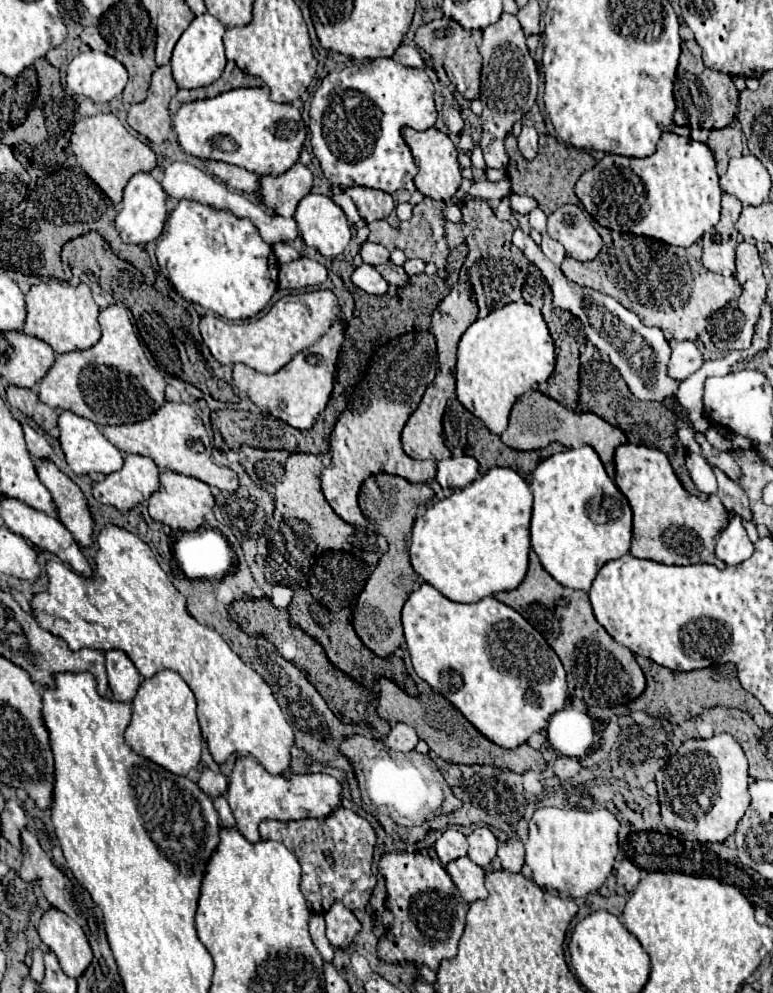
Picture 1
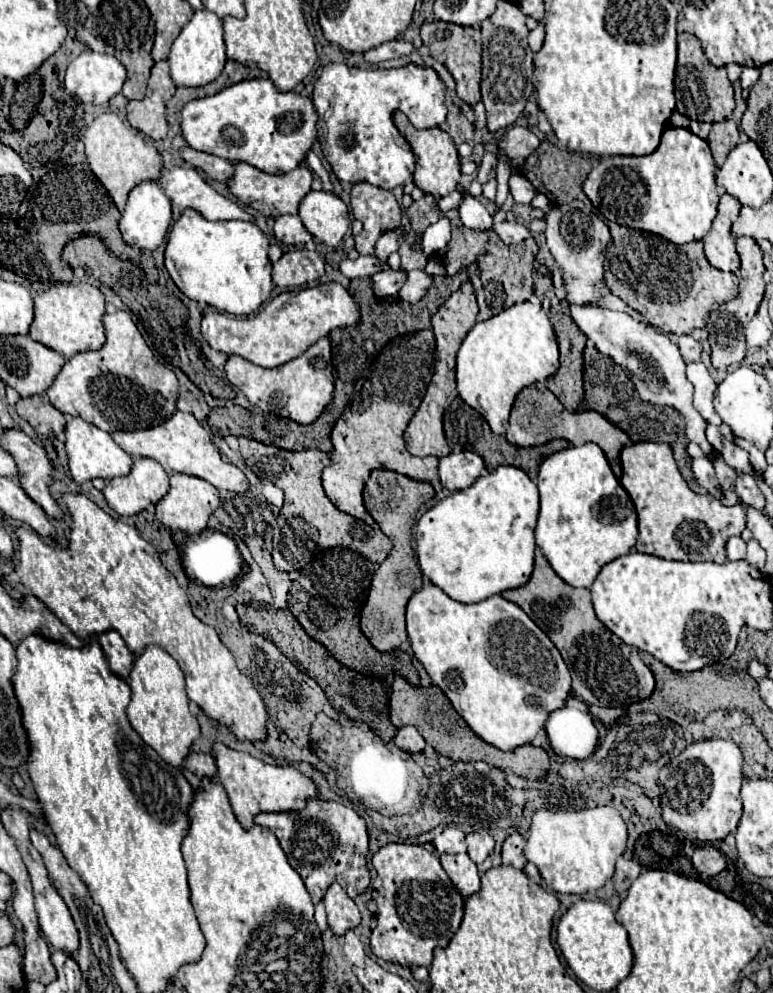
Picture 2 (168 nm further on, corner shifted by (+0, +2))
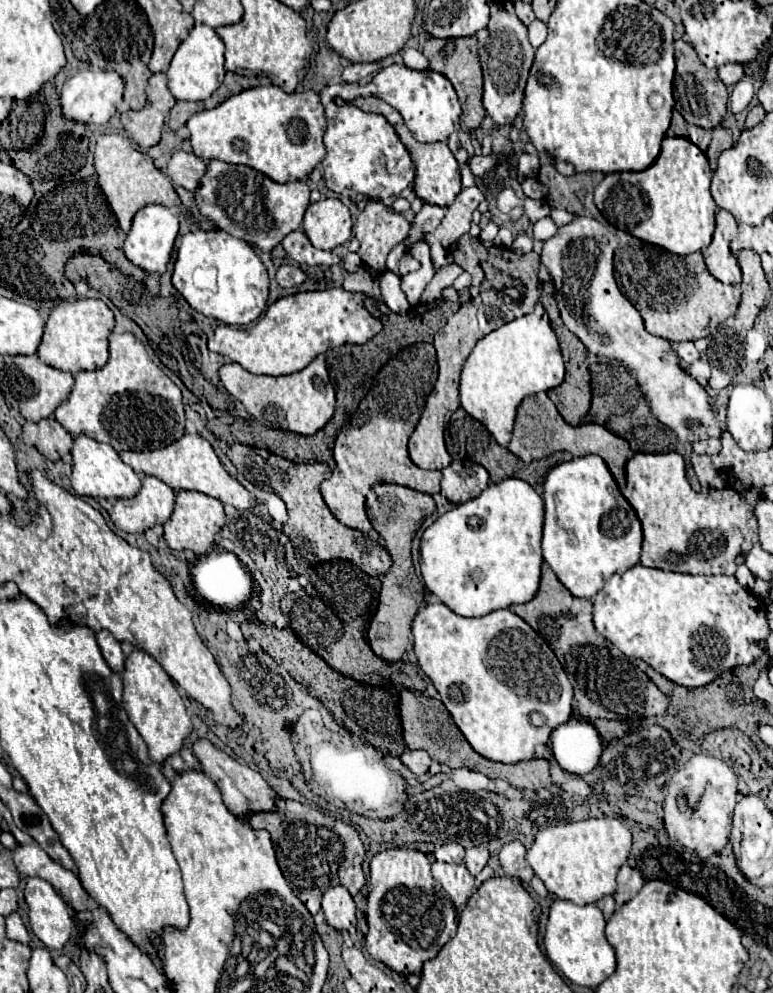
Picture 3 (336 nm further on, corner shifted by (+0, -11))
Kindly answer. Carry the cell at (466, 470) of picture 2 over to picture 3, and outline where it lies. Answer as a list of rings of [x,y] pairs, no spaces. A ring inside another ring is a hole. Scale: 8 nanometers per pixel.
[[[469,459],[461,463],[453,463],[443,469],[441,495],[451,503],[465,503],[475,499],[489,485],[489,473],[483,465],[473,463]]]

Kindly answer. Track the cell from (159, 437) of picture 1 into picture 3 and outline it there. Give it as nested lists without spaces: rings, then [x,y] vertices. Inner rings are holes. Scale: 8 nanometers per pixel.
[[[183,435],[179,441],[167,445],[165,449],[157,449],[157,451],[123,451],[121,459],[133,467],[135,473],[145,473],[145,475],[153,475],[157,479],[161,479],[163,483],[167,483],[169,487],[173,487],[175,491],[179,489],[189,489],[189,491],[199,491],[205,495],[211,495],[215,499],[219,499],[221,503],[233,505],[235,509],[251,509],[255,507],[255,497],[231,475],[227,475],[227,471],[223,469],[219,457],[215,455],[211,443],[207,439],[203,439],[201,435]]]

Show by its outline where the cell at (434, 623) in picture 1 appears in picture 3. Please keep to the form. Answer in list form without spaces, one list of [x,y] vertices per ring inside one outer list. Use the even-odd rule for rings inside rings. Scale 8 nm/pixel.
[[[441,601],[437,603],[429,603],[425,607],[421,607],[413,619],[413,649],[415,649],[415,655],[419,659],[419,665],[423,669],[423,673],[433,681],[435,689],[439,691],[441,695],[441,701],[443,705],[449,709],[453,721],[457,723],[457,727],[461,729],[461,733],[465,735],[465,739],[469,741],[469,745],[483,757],[491,759],[491,761],[499,761],[499,763],[519,763],[523,759],[531,759],[535,755],[535,747],[537,745],[545,745],[551,731],[565,723],[569,717],[571,717],[571,701],[573,701],[573,687],[567,679],[567,673],[563,671],[559,659],[555,657],[555,653],[549,649],[549,645],[543,641],[543,637],[539,637],[521,617],[517,617],[515,613],[511,613],[509,609],[497,609],[497,611],[491,611],[489,615],[483,615],[483,617],[477,617],[477,619],[467,619],[467,617],[461,617],[457,613],[453,613],[447,605],[443,605]],[[531,717],[539,717],[539,725],[535,725],[531,721]]]

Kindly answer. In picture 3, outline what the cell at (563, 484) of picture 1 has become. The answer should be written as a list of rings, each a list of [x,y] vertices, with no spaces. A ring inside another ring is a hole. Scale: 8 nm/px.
[[[599,455],[577,457],[553,467],[543,485],[543,501],[543,559],[575,597],[591,599],[611,575],[625,573],[639,563],[641,523]]]

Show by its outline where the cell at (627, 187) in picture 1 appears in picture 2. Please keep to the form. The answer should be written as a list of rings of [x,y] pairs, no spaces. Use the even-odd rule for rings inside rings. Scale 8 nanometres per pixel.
[[[673,126],[663,132],[661,144],[653,154],[601,158],[601,162],[585,178],[583,192],[609,222],[659,234],[671,240],[673,244],[687,244],[693,240],[701,240],[709,232],[709,226],[717,216],[717,204],[719,204],[719,192],[715,184],[715,162],[709,144],[703,138],[695,136],[691,130]]]

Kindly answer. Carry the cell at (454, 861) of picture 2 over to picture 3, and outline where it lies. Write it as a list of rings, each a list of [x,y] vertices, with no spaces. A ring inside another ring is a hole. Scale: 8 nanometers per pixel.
[[[433,863],[433,877],[441,883],[449,899],[455,903],[457,909],[465,907],[473,893],[473,875],[467,871],[465,865],[455,863]]]

